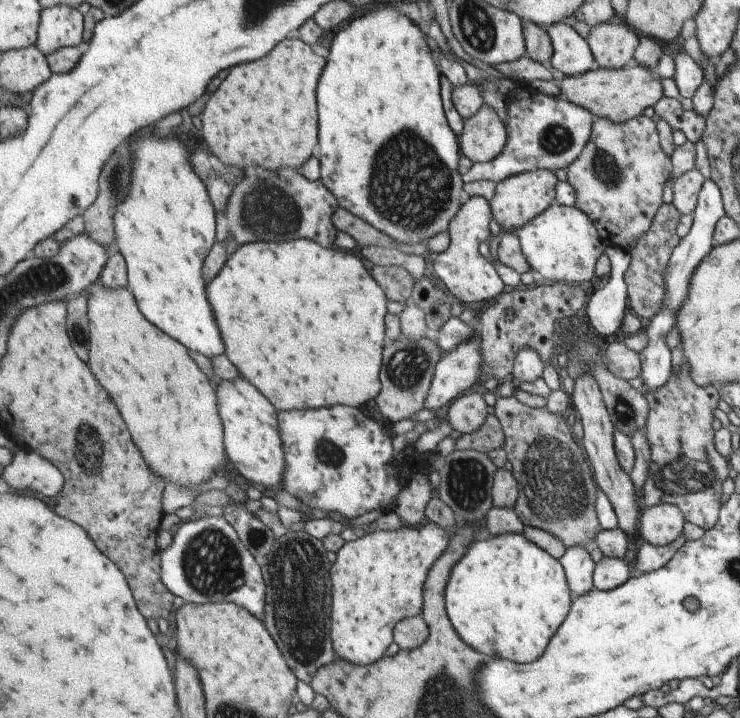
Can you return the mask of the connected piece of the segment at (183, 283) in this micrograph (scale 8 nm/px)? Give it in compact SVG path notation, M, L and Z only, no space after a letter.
M145 138L139 144L133 146L135 150L135 172L133 172L133 186L131 186L131 194L125 200L125 204L119 204L115 210L115 230L116 230L116 243L117 249L123 253L128 266L128 278L130 291L136 296L137 304L140 305L141 312L153 324L156 324L163 332L173 336L175 340L180 340L189 350L194 350L203 354L209 359L213 356L225 353L224 336L221 336L220 324L217 324L216 312L213 312L212 301L208 297L208 283L204 279L204 266L205 258L208 258L209 253L212 251L213 246L217 240L217 214L216 207L212 202L212 197L209 196L208 185L196 172L196 166L192 162L192 152L187 154L187 148L181 144L181 140L175 138Z

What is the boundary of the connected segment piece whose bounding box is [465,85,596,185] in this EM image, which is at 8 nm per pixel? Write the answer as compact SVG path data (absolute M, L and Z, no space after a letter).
M525 85L525 88L517 88L513 92L509 102L504 121L509 128L508 146L495 160L475 164L465 174L465 182L492 180L498 185L512 176L536 170L556 172L568 169L580 158L592 139L595 115L561 95L554 97L541 94L535 88Z

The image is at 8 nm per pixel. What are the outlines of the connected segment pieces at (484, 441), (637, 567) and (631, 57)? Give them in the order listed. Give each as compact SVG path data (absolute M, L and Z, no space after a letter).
M490 414L487 422L477 432L461 435L456 439L454 448L476 450L490 455L493 450L504 448L506 438L501 421L495 414Z
M681 533L673 542L665 544L665 546L651 546L651 544L643 542L636 553L636 563L633 568L635 574L655 572L655 570L659 570L661 566L665 566L671 556L683 546L684 541L685 538L683 538L683 534Z
M605 23L592 27L588 42L598 66L620 69L635 61L637 36L625 23Z

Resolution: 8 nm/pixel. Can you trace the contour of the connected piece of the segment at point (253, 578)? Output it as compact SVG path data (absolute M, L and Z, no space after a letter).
M200 516L183 521L173 544L161 551L161 566L165 586L187 603L233 603L264 620L267 582L261 566L225 517Z

